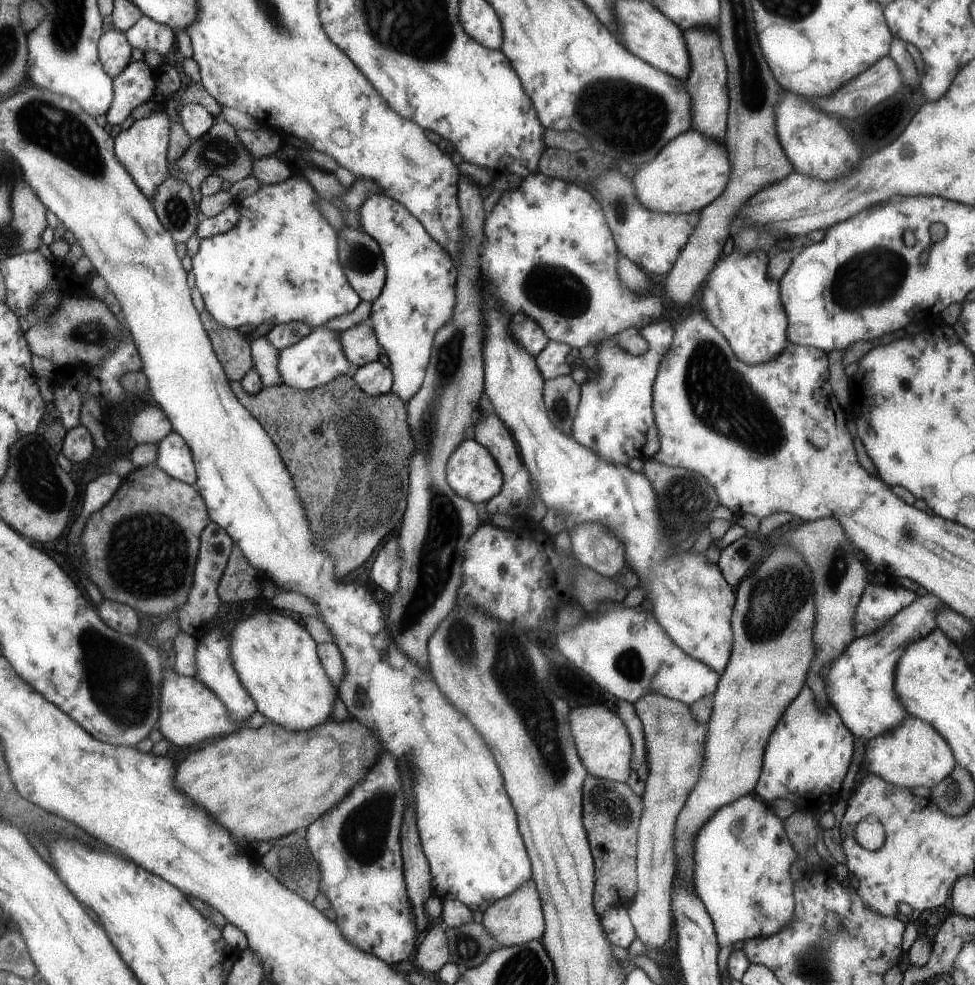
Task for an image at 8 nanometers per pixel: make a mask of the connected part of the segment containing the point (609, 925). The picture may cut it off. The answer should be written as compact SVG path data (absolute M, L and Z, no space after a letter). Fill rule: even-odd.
M608 906L608 910L601 916L606 938L616 947L628 948L636 938L635 928L630 920L627 907Z

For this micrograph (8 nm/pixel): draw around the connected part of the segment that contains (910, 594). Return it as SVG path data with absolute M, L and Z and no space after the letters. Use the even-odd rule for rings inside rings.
M870 582L854 612L854 638L880 630L916 597L916 592L902 586L891 588Z

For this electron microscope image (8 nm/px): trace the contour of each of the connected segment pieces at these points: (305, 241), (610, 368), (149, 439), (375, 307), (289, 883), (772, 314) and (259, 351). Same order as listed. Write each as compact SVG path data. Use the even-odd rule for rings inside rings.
M289 175L280 184L261 185L256 194L236 199L235 202L241 214L241 217L238 218L238 224L228 232L201 240L198 252L191 257L192 272L194 272L196 287L204 299L205 308L216 319L216 322L222 324L224 328L231 328L232 330L238 330L238 328L246 325L256 328L261 324L269 324L273 327L279 324L288 324L288 322L303 322L317 329L332 320L332 318L344 317L346 314L352 313L361 304L362 300L349 282L345 267L342 266L341 258L338 254L338 231L334 230L330 226L330 222L322 216L322 212L318 208L318 200L320 200L320 196L314 190L312 184L308 182L308 179Z
M667 320L639 329L649 343L646 354L628 354L612 342L612 337L597 346L594 358L599 368L582 383L581 405L573 422L574 440L616 466L628 466L633 458L646 460L661 446L653 410L654 381L661 362L672 348L675 330Z
M145 406L134 414L130 422L130 436L134 442L157 444L173 432L169 416L161 408Z
M384 194L366 198L360 206L359 224L360 230L380 245L387 270L386 284L372 302L368 322L373 324L378 342L390 360L392 394L398 394L406 404L422 386L437 330L452 318L458 270L450 254L397 199Z
M296 831L274 839L272 848L257 861L265 866L278 882L296 894L306 894L310 902L321 888L321 867L310 843Z
M725 249L704 282L703 313L729 339L737 358L748 366L772 361L790 342L780 282L769 276L769 257L762 250L744 254L740 250Z
M267 335L262 338L252 338L252 355L254 369L258 371L263 386L270 388L270 386L282 385L282 376L278 374L278 354L281 352L268 342Z

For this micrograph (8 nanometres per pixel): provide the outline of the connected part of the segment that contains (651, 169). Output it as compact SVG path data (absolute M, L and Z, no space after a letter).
M689 130L670 141L652 162L644 163L633 168L632 186L634 196L640 202L640 206L648 208L650 212L660 214L686 214L686 212L699 212L720 197L726 190L726 184L730 182L730 158L726 160L724 146L718 146L710 142L706 136L702 136L698 130Z

